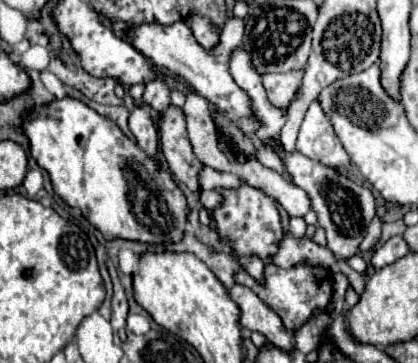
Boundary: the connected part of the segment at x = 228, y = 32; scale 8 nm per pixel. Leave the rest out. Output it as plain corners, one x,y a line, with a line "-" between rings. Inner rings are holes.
230,18
224,26
224,30
220,32
220,40
214,48
206,50
202,48
192,30
186,26
186,22
180,24
170,24
170,26
160,26
160,24
144,24
144,28
136,28
136,32
132,32
132,36
126,36
128,42
132,42
136,46
136,50
144,52
144,56
148,56
156,66
168,68
170,72
174,72
176,76
180,76
188,86
192,86
198,94
202,94
208,102
212,102
218,112
222,112
226,118
230,118
248,138
254,138
260,122
254,116
254,108
250,102
250,96
246,94
246,90
242,90
230,70
230,56
232,52
238,48
240,40
244,34
244,20
238,18

